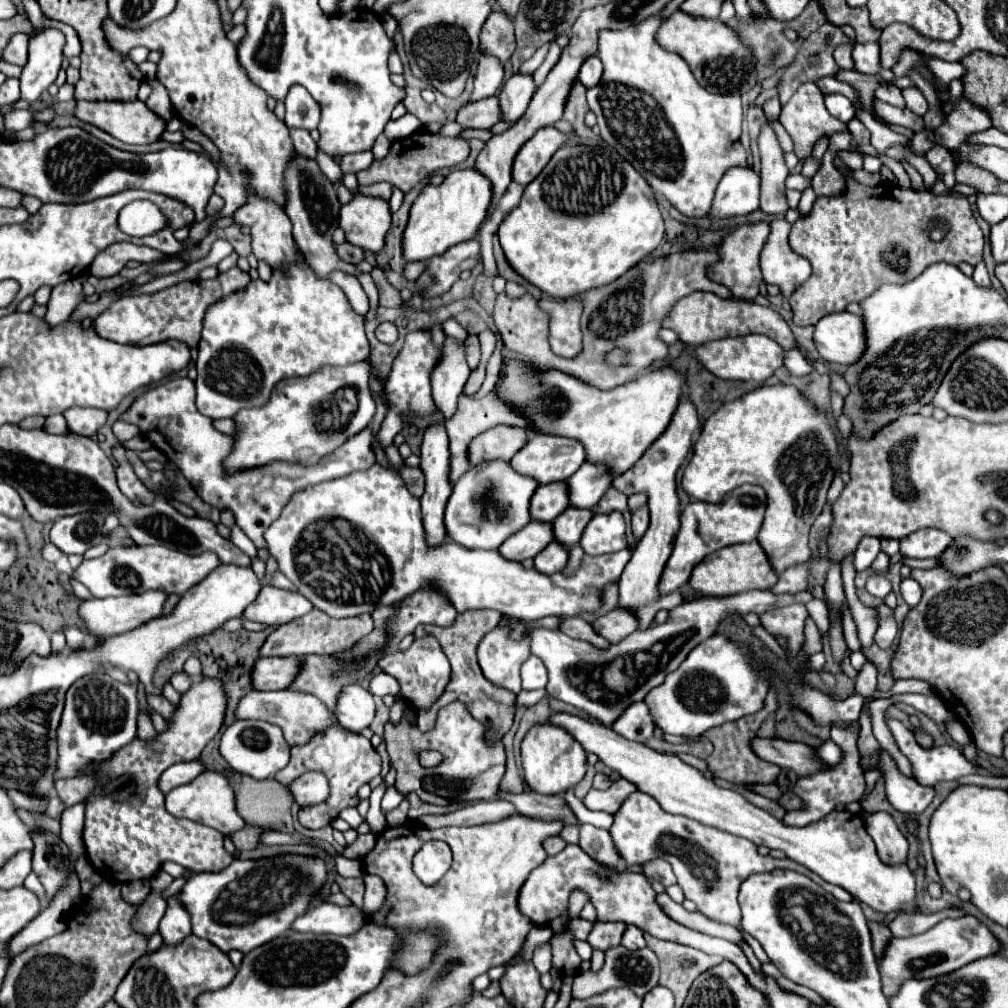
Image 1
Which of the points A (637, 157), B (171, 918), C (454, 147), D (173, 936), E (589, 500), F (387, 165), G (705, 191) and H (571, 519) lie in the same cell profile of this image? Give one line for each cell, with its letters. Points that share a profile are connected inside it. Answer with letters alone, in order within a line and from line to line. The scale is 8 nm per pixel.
A G
B D
C F
E
H

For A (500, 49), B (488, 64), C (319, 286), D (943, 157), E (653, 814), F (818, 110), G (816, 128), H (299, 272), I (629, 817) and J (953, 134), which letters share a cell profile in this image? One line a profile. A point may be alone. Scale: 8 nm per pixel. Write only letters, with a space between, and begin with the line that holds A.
A
B
C H
D
E I
F G
J

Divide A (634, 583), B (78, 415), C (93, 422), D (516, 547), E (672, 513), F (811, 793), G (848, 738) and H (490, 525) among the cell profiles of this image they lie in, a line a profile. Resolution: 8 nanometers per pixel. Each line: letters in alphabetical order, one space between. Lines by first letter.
A E
B C
D
F G
H

